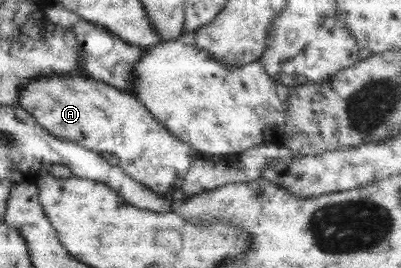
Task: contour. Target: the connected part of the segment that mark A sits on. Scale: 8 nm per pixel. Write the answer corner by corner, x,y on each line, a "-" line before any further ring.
39,75
29,79
21,89
18,105
35,118
47,132
65,141
77,142
79,146
93,152
109,152
119,158
119,167
133,180
143,184
157,194
169,197
177,188
182,188
183,179
195,159
195,150
190,144
173,136
167,128
155,120
155,116
138,102
130,92
125,92
95,80
87,75

